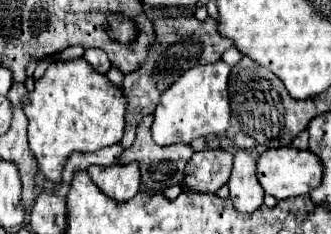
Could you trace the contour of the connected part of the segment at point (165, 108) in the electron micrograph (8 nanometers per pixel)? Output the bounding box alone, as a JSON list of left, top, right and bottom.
[153,61,231,145]

